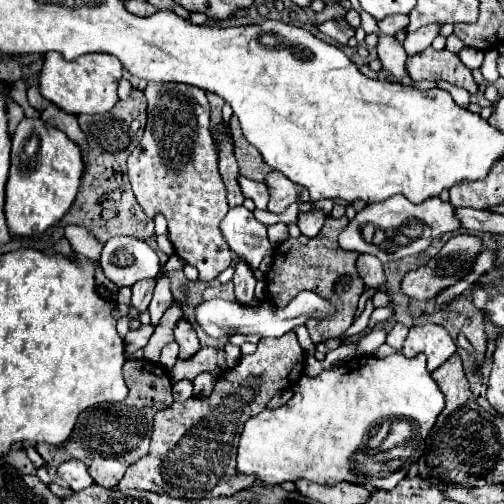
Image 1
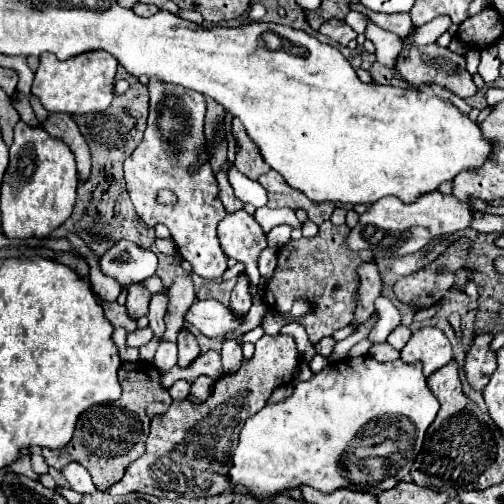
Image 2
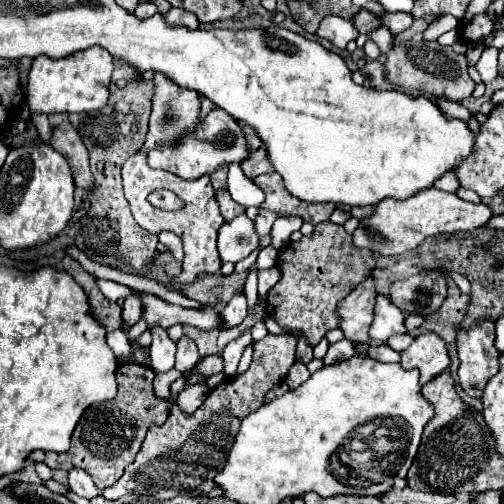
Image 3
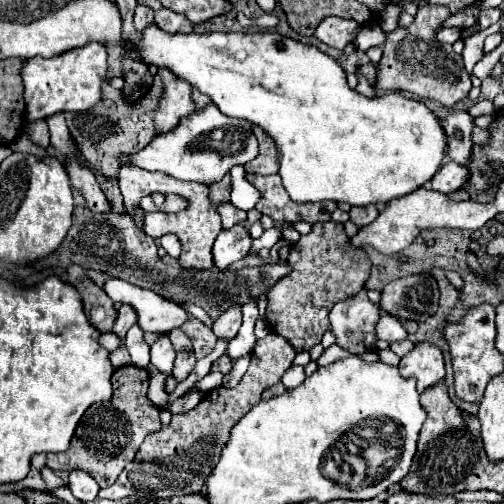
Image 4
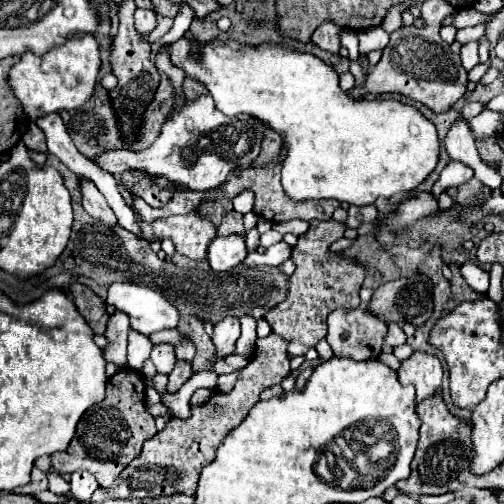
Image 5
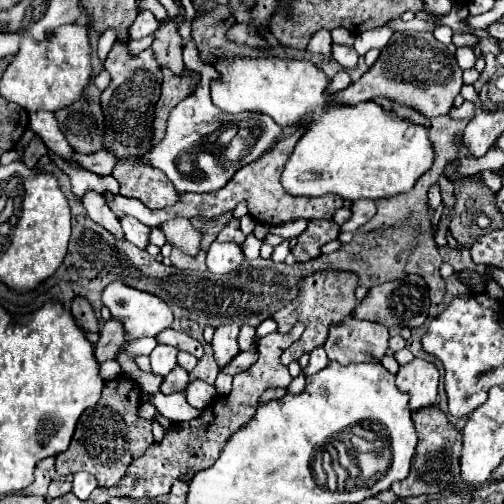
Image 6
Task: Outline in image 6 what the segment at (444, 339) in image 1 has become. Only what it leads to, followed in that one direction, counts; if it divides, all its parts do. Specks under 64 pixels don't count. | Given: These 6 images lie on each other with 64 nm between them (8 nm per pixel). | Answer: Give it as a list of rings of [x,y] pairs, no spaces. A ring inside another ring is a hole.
[[[416,358],[414,362],[400,366],[396,374],[396,388],[410,396],[410,408],[416,412],[436,404],[438,378],[440,374],[434,364]]]

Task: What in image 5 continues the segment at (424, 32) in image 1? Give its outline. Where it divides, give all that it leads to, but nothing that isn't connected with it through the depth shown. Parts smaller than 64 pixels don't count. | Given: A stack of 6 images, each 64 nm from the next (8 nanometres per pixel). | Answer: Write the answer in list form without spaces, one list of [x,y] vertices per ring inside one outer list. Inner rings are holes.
[[[472,6],[470,8],[462,8],[456,12],[454,16],[454,26],[456,28],[468,28],[468,26],[478,26],[482,22],[488,22],[492,20],[496,14],[482,14],[478,10],[474,10]]]

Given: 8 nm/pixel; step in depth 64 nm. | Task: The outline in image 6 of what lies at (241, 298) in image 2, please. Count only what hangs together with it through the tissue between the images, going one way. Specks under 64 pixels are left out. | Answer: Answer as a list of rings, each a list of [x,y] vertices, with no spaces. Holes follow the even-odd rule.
[[[224,324],[216,330],[212,348],[214,348],[214,360],[216,360],[218,368],[224,368],[224,364],[228,364],[228,360],[232,360],[240,352],[238,342],[236,342],[238,332],[240,332],[240,328],[236,324]]]

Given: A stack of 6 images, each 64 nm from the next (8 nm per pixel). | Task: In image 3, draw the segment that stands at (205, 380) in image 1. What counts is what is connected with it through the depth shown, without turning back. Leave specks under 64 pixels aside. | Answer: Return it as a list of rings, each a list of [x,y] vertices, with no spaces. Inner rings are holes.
[[[198,382],[194,386],[188,386],[188,388],[184,388],[180,392],[178,406],[182,408],[184,414],[192,414],[202,404],[202,400],[206,398],[206,394],[208,394],[208,386],[204,382]]]

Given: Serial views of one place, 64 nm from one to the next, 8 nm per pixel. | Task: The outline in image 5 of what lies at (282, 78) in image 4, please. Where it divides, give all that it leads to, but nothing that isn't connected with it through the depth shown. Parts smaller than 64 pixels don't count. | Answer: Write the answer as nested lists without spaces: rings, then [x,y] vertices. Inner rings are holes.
[[[180,38],[178,42],[170,44],[166,48],[170,52],[170,58],[176,66],[180,66],[186,74],[194,76],[196,80],[200,80],[206,90],[212,94],[214,102],[216,102],[216,108],[220,112],[224,112],[226,116],[236,116],[236,114],[250,114],[262,122],[266,122],[274,132],[278,132],[284,142],[286,142],[286,148],[288,148],[288,156],[286,156],[286,164],[282,166],[282,186],[284,186],[284,192],[292,198],[292,200],[308,200],[308,198],[334,198],[334,200],[340,200],[340,202],[348,202],[348,204],[374,204],[378,198],[392,198],[392,196],[404,196],[408,194],[410,190],[414,190],[436,166],[438,162],[438,134],[436,134],[436,128],[430,120],[426,120],[416,108],[412,106],[406,106],[402,102],[396,102],[396,100],[352,100],[346,92],[340,90],[338,86],[338,74],[328,66],[324,64],[320,58],[312,56],[312,54],[302,54],[302,52],[288,52],[284,50],[282,46],[276,46],[276,44],[264,44],[264,46],[258,46],[258,48],[252,48],[252,46],[242,46],[234,40],[228,40],[228,42],[222,42],[222,40],[214,40],[210,44],[204,44],[200,46],[200,60],[192,60],[190,58],[190,42],[186,38]]]

